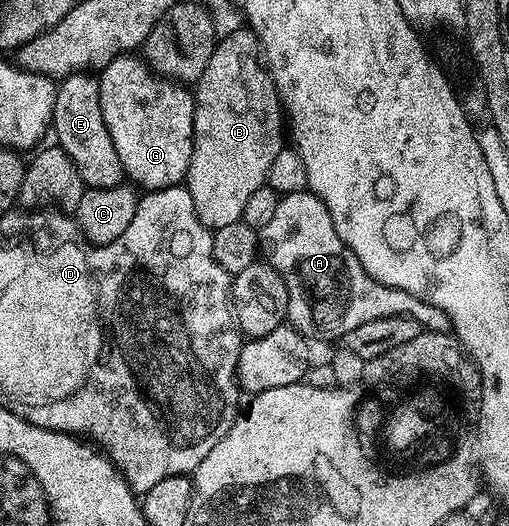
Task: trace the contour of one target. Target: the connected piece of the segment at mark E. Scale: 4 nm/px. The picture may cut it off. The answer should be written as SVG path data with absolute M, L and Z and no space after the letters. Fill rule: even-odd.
M74 73L60 80L51 124L51 135L57 138L54 139L56 146L71 157L86 188L115 187L125 179L119 153L115 153L115 141L111 141L111 133L107 133L107 125L103 121L97 81L98 76L93 73Z

